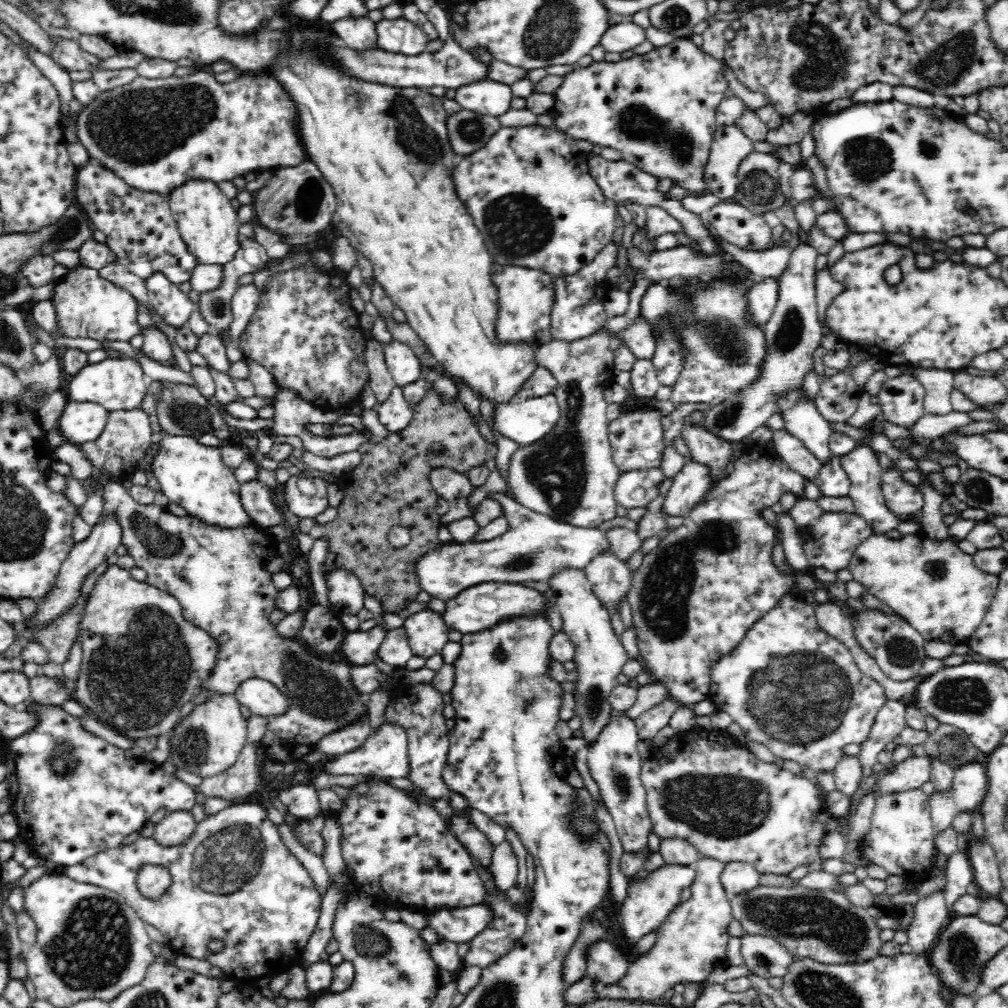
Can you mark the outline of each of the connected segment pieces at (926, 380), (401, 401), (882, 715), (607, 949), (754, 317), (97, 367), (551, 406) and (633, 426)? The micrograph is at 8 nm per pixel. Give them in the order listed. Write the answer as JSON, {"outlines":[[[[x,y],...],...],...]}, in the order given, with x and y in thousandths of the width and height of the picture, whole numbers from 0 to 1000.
{"outlines":[[[[905,364],[904,369],[917,382],[919,410],[937,412],[944,407],[942,399],[947,368]]],[[[395,382],[389,385],[387,393],[371,407],[375,410],[377,421],[387,430],[399,429],[410,417],[410,402],[401,395],[400,384]]],[[[879,694],[878,699],[871,704],[867,718],[865,719],[861,732],[854,738],[850,752],[853,754],[857,771],[866,768],[866,759],[871,756],[871,748],[878,744],[879,738],[885,736],[889,730],[892,730],[893,725],[900,720],[898,713],[898,697],[895,695]]],[[[593,933],[583,938],[582,970],[593,977],[611,976],[621,966],[624,955],[605,933]]],[[[756,276],[741,289],[740,316],[756,325],[766,313],[773,295],[773,278]]],[[[125,353],[107,354],[93,361],[87,360],[73,372],[67,384],[69,397],[97,400],[107,409],[139,406],[147,389],[141,363],[134,356]]],[[[548,390],[513,400],[494,400],[490,407],[490,423],[512,440],[525,441],[550,426],[556,413],[558,409]]],[[[623,408],[618,409],[614,415],[603,421],[607,454],[615,468],[656,462],[659,444],[664,442],[659,438],[657,415],[656,411],[651,408]]]]}

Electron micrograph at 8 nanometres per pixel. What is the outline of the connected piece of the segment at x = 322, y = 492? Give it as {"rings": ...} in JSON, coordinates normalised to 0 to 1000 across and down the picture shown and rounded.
{"rings":[[[299,470],[290,471],[282,480],[283,498],[290,510],[296,514],[311,514],[315,510],[319,510],[323,504],[327,502],[323,484],[326,481],[321,475],[311,474],[314,487],[311,492],[306,492],[298,487],[296,484],[296,476]]]}

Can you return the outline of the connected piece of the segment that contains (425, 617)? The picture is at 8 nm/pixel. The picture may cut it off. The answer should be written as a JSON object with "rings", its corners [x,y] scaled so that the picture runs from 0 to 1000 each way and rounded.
{"rings":[[[420,604],[404,612],[401,624],[409,645],[413,651],[428,655],[435,653],[438,643],[445,637],[445,622],[440,612],[429,604]]]}

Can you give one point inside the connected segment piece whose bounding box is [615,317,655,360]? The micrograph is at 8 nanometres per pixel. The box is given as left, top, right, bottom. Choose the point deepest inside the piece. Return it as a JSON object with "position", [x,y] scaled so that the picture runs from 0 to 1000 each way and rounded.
{"position":[633,334]}

